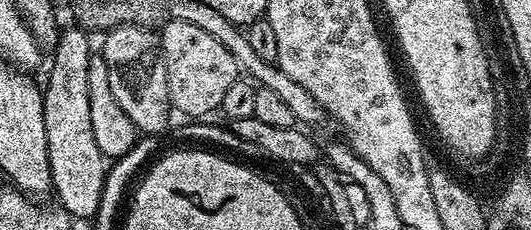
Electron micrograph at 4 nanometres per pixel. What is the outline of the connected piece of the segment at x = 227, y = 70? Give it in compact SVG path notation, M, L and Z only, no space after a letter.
M171 19L163 24L159 36L173 108L188 115L184 117L208 117L211 111L219 112L226 89L238 80L238 64L230 49L226 49L222 41L210 37L210 33L198 29L198 25L190 25L190 21Z

